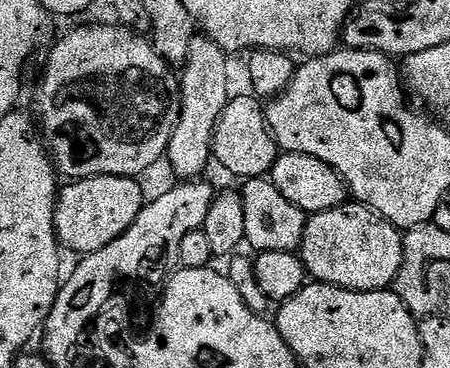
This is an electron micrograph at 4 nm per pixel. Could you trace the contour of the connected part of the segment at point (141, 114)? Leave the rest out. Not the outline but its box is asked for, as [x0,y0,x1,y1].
[34,26,182,180]

